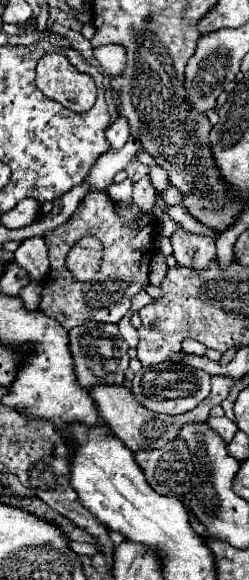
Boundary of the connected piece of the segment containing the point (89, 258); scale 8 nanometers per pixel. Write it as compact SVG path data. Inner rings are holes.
M83 237L67 257L69 271L79 277L79 281L89 281L101 265L101 243L95 237Z

